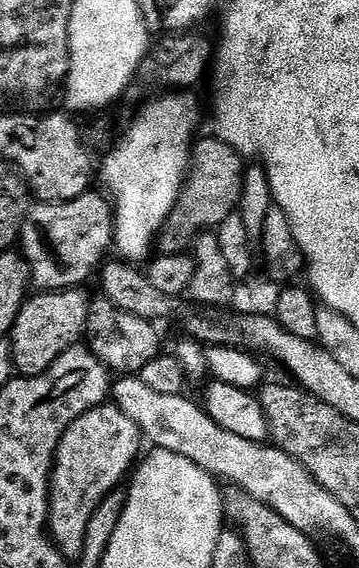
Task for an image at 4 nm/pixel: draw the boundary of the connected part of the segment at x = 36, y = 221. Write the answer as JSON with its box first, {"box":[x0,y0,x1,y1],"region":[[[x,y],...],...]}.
{"box":[20,191,114,292],"region":[[[101,191],[85,192],[80,198],[63,204],[39,203],[31,207],[22,227],[20,251],[30,268],[30,284],[38,292],[65,292],[67,288],[85,285],[90,275],[97,273],[107,259],[106,251],[111,251],[114,243],[114,210],[111,201]]]}

